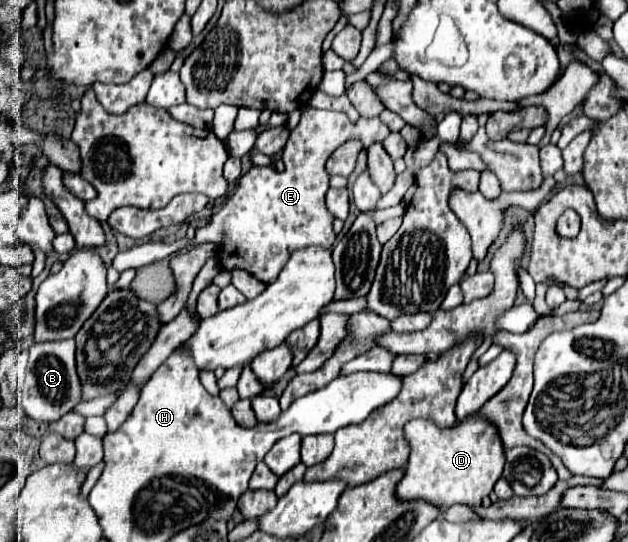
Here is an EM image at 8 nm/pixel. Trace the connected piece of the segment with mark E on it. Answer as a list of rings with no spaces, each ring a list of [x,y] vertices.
[[[304,104],[300,110],[300,122],[292,130],[282,154],[284,170],[278,172],[270,166],[252,166],[238,180],[238,188],[228,196],[226,204],[212,216],[212,222],[202,226],[192,242],[192,246],[202,242],[220,244],[220,264],[224,268],[244,268],[266,284],[276,280],[292,250],[308,246],[332,248],[334,244],[334,216],[324,206],[328,190],[328,172],[324,164],[328,156],[348,138],[360,140],[368,148],[390,134],[390,128],[384,126],[379,117],[370,120],[360,117],[357,122],[350,122],[348,114],[336,110],[318,110],[310,104]]]

